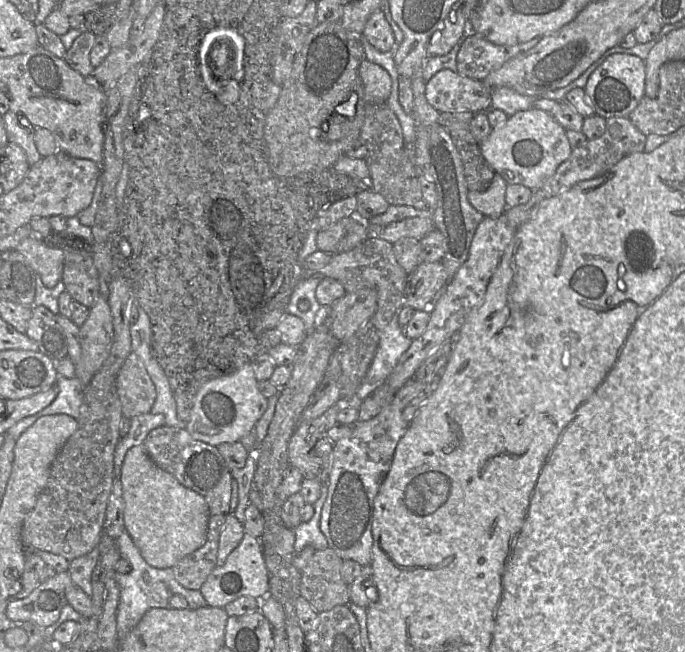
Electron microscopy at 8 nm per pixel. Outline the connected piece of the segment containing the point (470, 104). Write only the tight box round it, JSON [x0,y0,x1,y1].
[425,69,491,112]

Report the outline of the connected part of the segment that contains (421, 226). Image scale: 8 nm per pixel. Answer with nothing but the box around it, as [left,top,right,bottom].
[366,205,435,243]

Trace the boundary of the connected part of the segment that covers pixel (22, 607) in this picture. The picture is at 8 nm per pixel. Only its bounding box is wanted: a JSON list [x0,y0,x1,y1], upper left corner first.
[6,571,75,627]

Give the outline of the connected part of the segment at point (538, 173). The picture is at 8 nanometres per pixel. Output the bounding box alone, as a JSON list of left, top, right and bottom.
[479,108,572,190]

